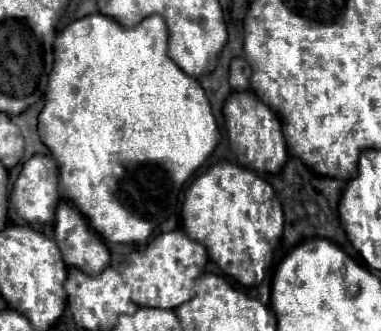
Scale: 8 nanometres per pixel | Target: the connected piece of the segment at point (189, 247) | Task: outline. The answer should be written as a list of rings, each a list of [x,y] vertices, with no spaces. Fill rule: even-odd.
[[[175,229],[169,233],[157,235],[145,251],[133,251],[123,257],[119,263],[119,273],[131,285],[131,299],[139,307],[161,307],[161,309],[175,309],[181,303],[193,297],[195,279],[203,273],[207,263],[207,251],[201,243],[189,239],[185,231]]]

